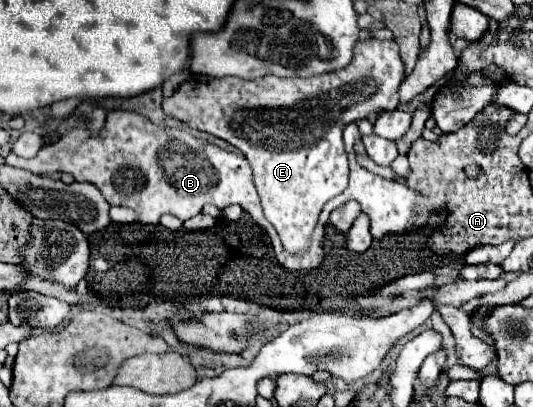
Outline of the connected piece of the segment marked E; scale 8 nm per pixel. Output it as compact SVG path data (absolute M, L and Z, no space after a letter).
M365 39L353 47L353 63L339 71L321 73L313 77L291 77L283 79L277 75L265 75L259 79L237 79L237 77L209 77L191 75L167 101L163 109L185 121L191 129L211 133L233 147L237 147L253 169L253 183L261 197L261 207L265 217L277 229L285 251L301 253L309 249L311 233L317 225L323 205L339 195L347 187L349 167L343 149L343 129L347 123L377 115L387 109L397 107L397 89L403 81L403 63L399 57L399 47L395 41Z

